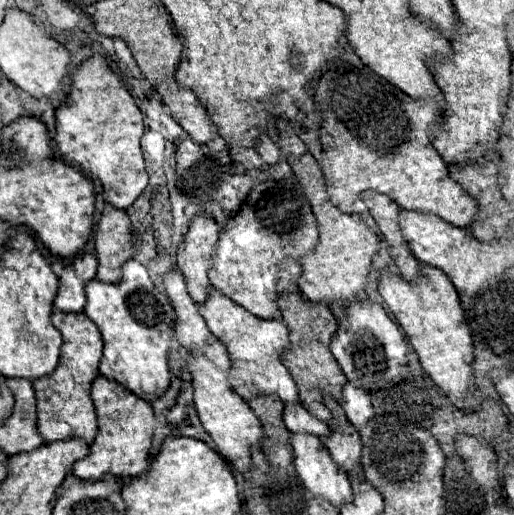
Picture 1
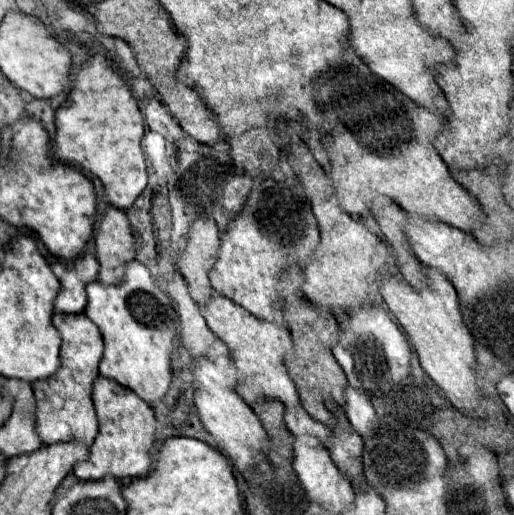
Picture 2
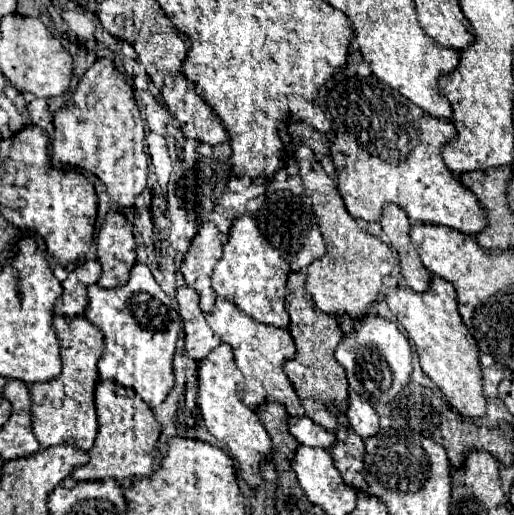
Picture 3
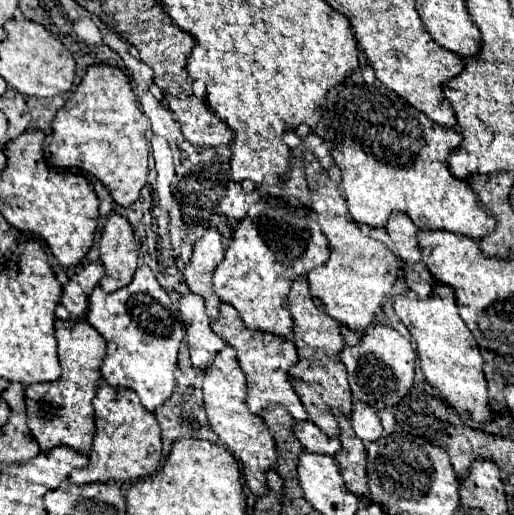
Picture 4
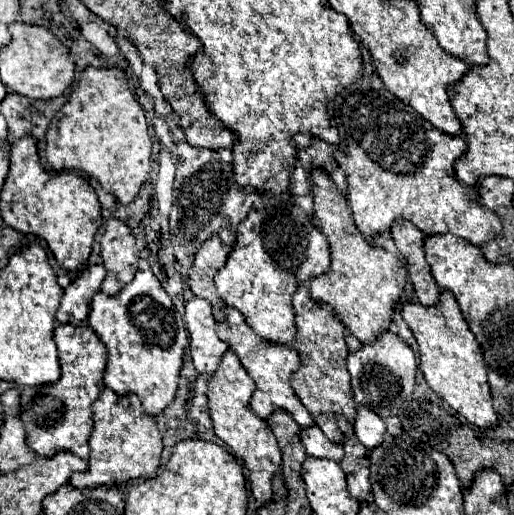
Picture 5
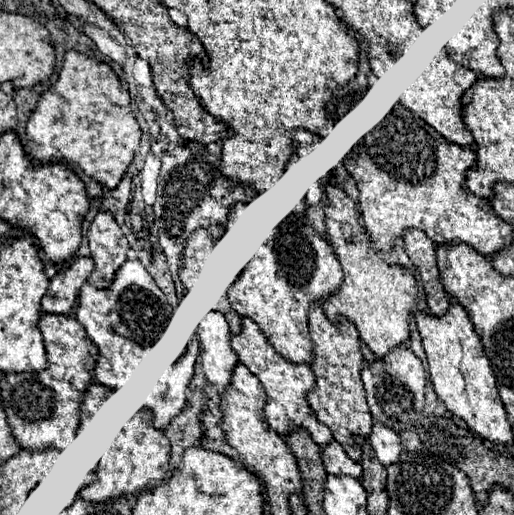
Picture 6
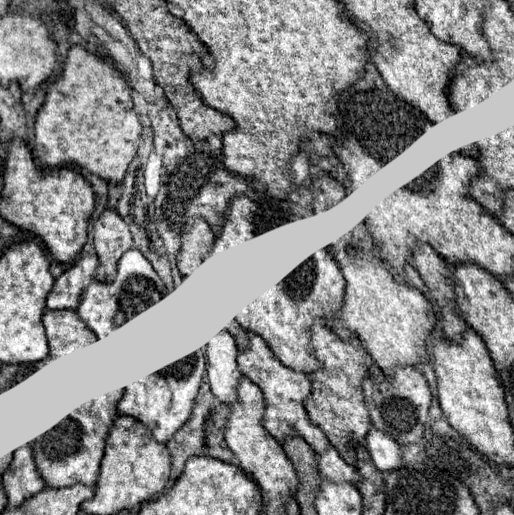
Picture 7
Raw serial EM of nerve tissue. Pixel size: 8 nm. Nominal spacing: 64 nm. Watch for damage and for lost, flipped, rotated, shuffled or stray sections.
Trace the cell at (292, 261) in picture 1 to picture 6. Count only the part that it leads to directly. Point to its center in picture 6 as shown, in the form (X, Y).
(339, 400)

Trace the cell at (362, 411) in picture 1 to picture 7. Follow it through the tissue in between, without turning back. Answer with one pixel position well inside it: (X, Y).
(387, 454)

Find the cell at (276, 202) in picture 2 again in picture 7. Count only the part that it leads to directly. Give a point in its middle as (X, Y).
(292, 287)

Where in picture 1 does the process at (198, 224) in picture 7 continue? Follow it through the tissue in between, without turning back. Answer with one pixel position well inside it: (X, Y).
(194, 254)

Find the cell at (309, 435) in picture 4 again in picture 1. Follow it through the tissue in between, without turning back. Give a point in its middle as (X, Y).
(296, 417)

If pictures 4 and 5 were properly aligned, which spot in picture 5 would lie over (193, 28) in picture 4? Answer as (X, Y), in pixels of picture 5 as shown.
(193, 28)

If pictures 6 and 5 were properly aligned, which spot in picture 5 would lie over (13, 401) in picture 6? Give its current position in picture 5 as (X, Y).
(26, 412)

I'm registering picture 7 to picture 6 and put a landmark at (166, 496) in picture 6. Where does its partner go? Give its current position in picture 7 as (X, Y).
(168, 505)

